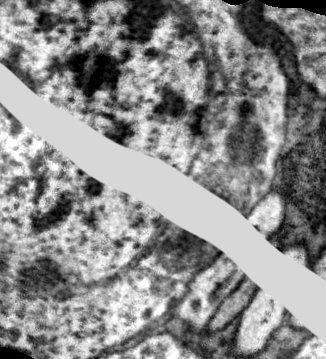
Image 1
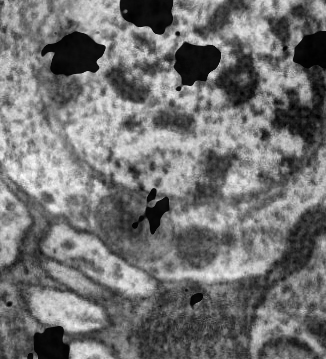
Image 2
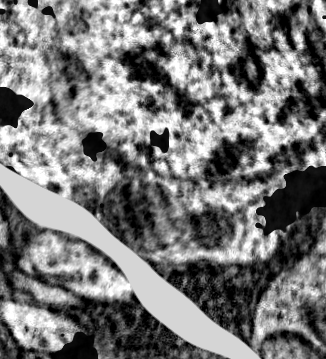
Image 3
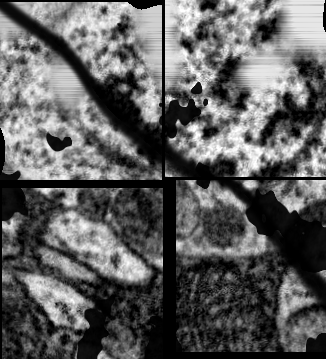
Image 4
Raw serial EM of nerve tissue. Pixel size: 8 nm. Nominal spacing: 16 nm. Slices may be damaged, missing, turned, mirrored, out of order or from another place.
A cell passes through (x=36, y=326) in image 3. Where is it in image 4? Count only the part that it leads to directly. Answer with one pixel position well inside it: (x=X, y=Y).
(x=65, y=306)

